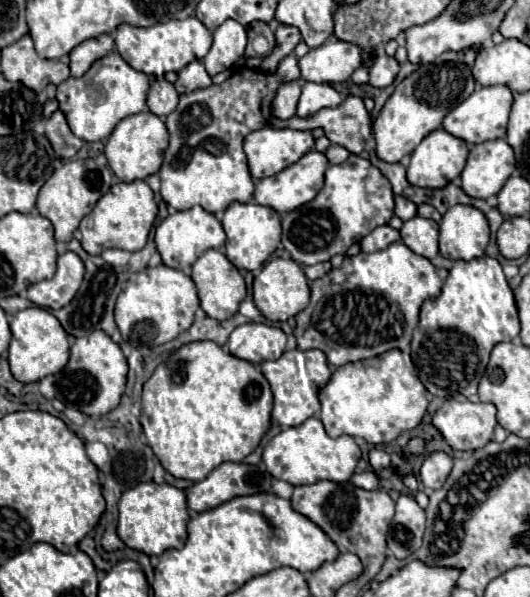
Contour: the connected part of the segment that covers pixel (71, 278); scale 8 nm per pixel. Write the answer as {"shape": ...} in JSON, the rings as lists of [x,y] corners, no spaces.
{"shape":[[[67,251],[59,255],[57,273],[53,275],[53,279],[33,283],[27,289],[27,299],[39,307],[61,309],[67,303],[71,303],[71,299],[79,291],[83,275],[85,275],[85,265],[81,257],[75,255],[73,251]]]}

